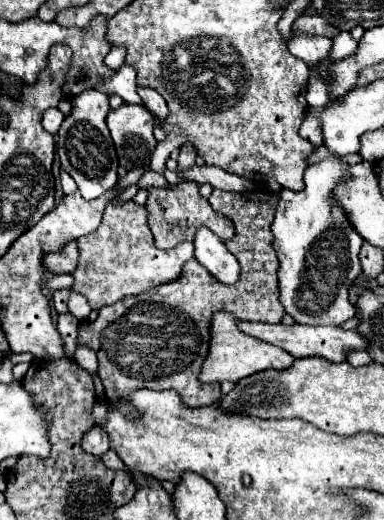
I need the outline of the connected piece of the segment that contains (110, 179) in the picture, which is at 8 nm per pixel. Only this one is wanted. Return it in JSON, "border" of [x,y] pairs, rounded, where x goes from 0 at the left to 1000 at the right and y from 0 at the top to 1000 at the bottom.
{"border":[[[219,175],[188,190],[188,217],[167,229],[151,271],[146,271],[146,294],[156,302],[161,325],[182,333],[182,340],[198,348],[208,375],[224,387],[240,387],[276,367],[286,367],[307,352],[307,302],[297,290],[297,275],[286,263],[286,252],[276,244],[276,221],[286,213],[281,183],[266,175]]]}

